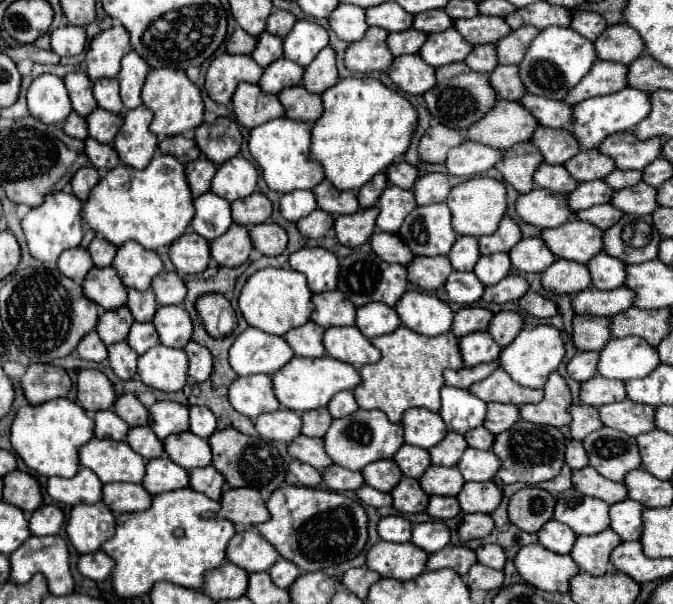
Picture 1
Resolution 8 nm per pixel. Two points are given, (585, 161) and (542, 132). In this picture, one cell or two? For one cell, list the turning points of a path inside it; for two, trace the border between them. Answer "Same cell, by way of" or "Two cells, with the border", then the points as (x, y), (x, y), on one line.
Two cells, with the border (564, 165), (566, 162), (568, 162), (568, 160), (571, 160), (572, 158), (574, 158), (574, 156), (577, 156), (582, 150)

